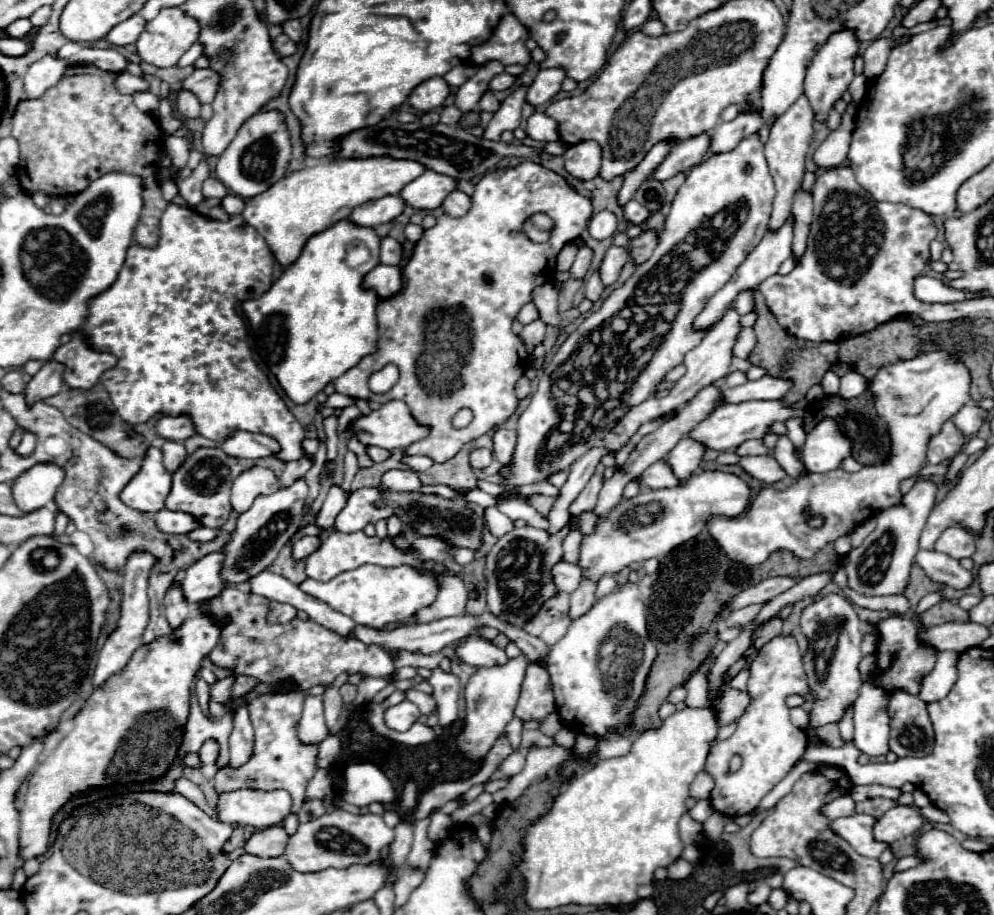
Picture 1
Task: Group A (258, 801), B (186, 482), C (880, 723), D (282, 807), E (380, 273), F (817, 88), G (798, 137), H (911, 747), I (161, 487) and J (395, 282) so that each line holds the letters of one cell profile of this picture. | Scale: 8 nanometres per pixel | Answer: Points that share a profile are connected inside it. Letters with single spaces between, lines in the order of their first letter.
A D
B
C
E J
F
G
H
I

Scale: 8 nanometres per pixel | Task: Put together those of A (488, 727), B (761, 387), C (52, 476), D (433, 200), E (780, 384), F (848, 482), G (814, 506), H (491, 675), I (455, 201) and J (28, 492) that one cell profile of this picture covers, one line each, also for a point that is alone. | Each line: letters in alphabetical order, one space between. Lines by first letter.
A H
B E
C J
D
F G
I

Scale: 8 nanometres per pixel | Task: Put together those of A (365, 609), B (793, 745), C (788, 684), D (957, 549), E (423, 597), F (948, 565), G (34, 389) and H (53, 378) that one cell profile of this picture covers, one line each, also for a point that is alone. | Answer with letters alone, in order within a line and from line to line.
A E
B C
D
F
G H

